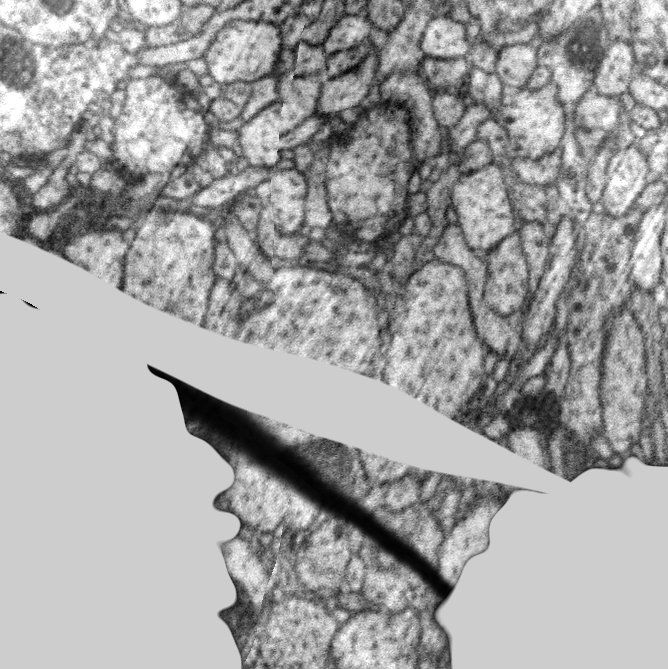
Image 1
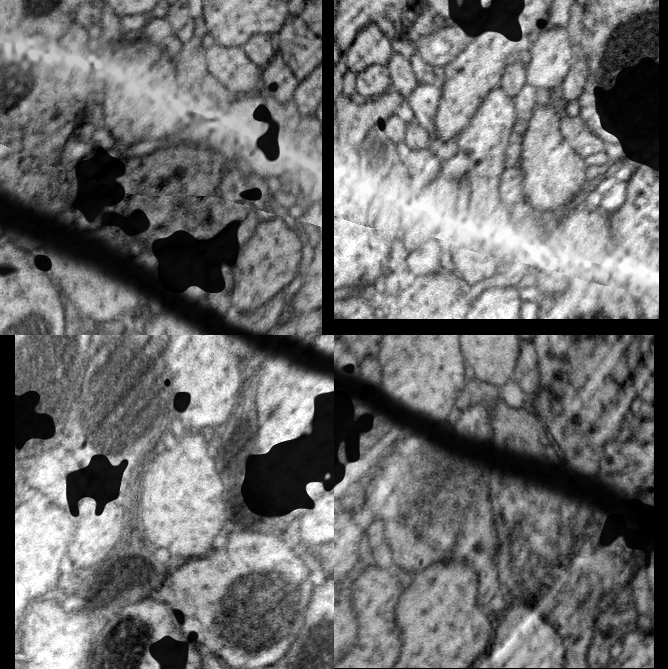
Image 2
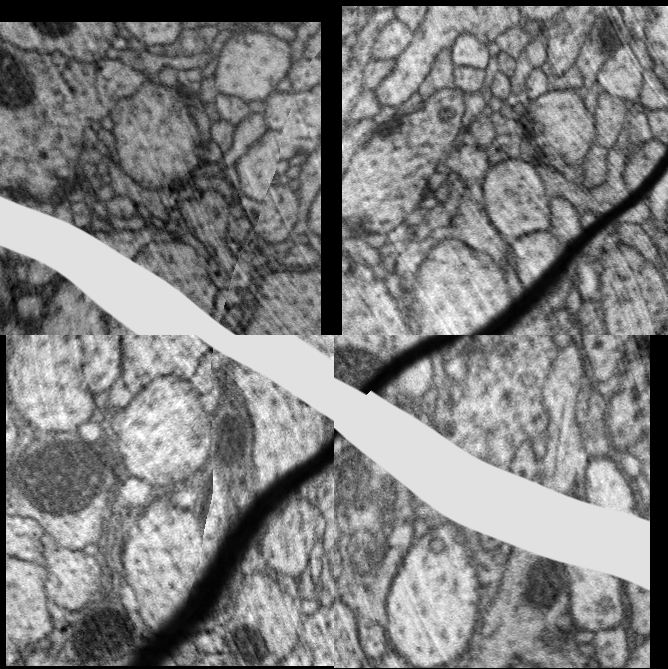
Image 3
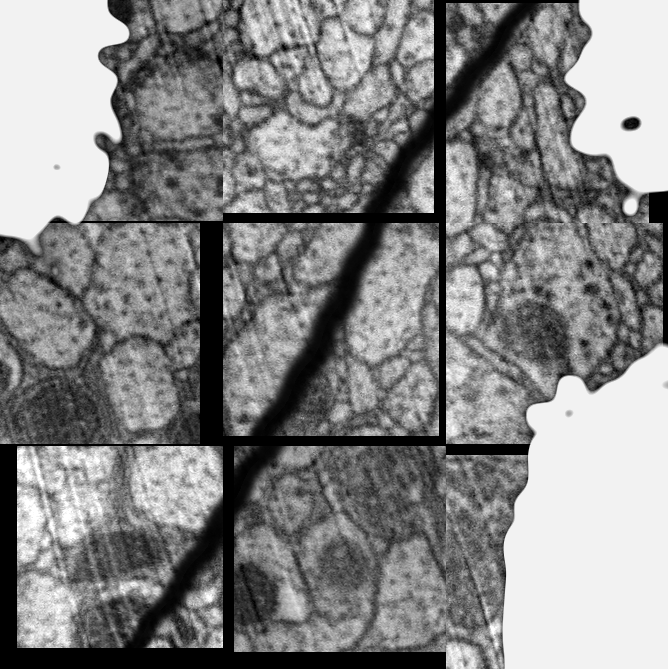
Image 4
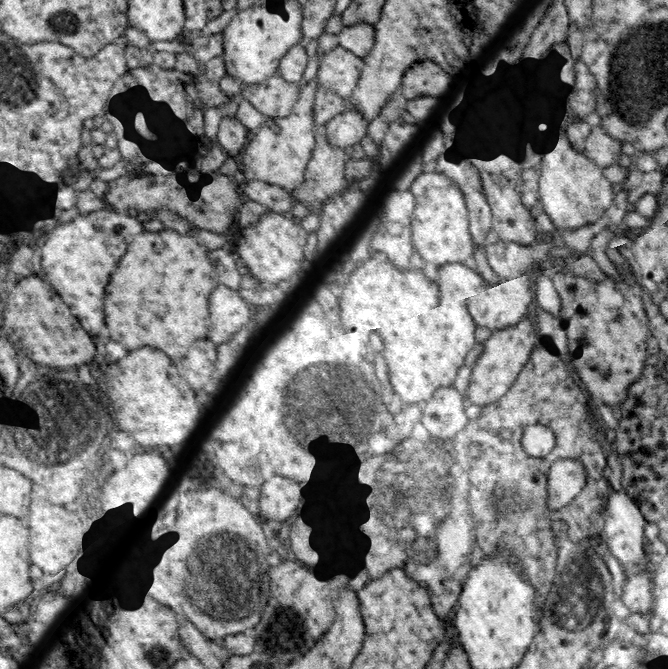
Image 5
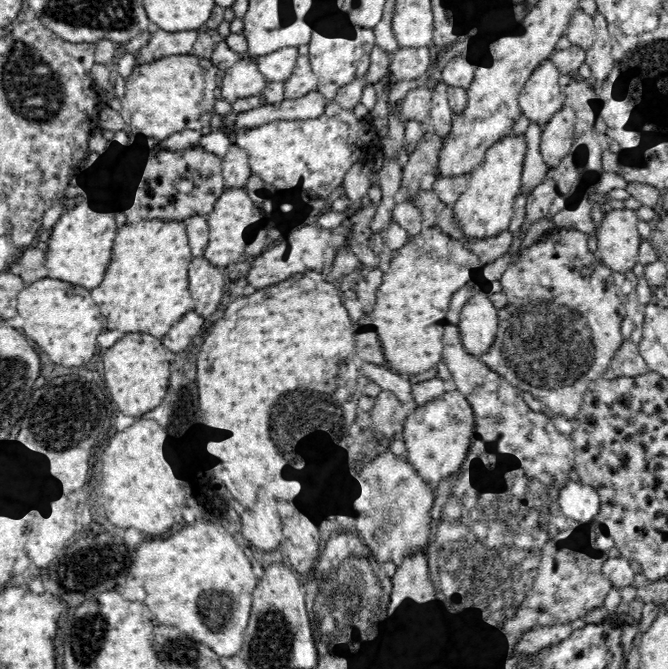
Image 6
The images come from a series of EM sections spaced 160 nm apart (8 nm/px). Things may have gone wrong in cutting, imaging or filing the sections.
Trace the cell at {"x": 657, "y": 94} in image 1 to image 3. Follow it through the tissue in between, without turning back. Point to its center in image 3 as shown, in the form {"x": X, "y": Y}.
{"x": 656, "y": 96}

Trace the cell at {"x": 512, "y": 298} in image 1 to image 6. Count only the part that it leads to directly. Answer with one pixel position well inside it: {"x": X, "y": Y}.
{"x": 479, "y": 316}

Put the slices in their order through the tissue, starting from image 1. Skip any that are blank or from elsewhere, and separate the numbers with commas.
1, 3, 5, 2, 4, 6

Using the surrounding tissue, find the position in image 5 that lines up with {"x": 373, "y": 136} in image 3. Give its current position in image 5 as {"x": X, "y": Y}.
{"x": 346, "y": 183}

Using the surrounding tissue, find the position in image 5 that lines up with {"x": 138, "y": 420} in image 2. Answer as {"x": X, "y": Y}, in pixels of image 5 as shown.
{"x": 77, "y": 438}

